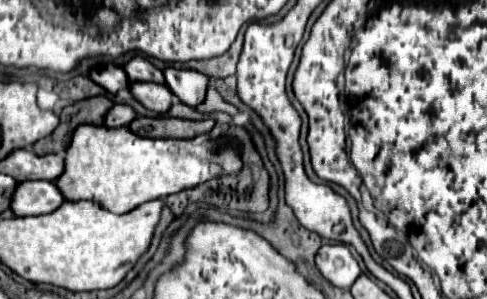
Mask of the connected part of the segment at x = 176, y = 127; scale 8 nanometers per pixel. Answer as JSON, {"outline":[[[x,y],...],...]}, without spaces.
{"outline":[[[134,118],[128,128],[136,136],[150,136],[150,138],[194,138],[198,134],[208,134],[212,130],[214,122],[212,120],[178,120],[178,118]]]}

